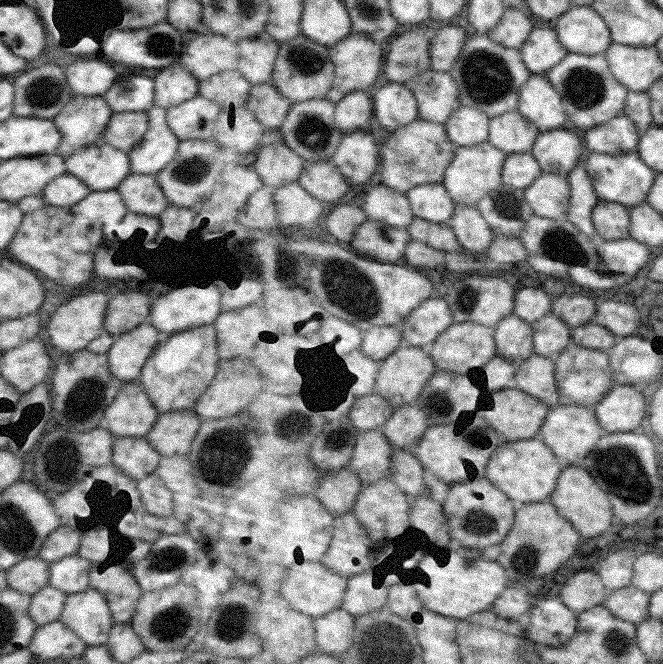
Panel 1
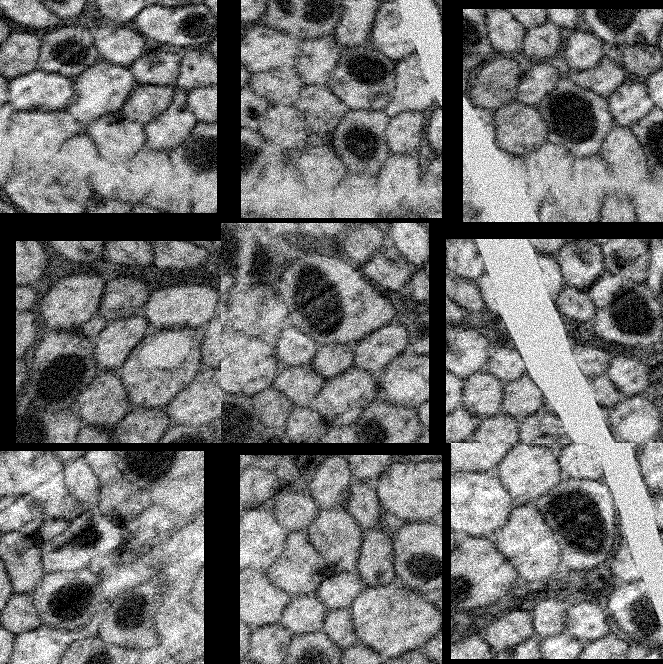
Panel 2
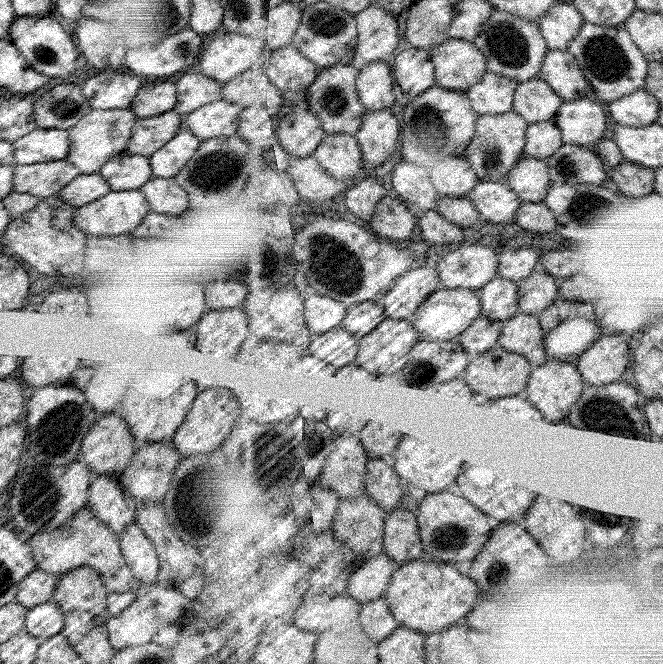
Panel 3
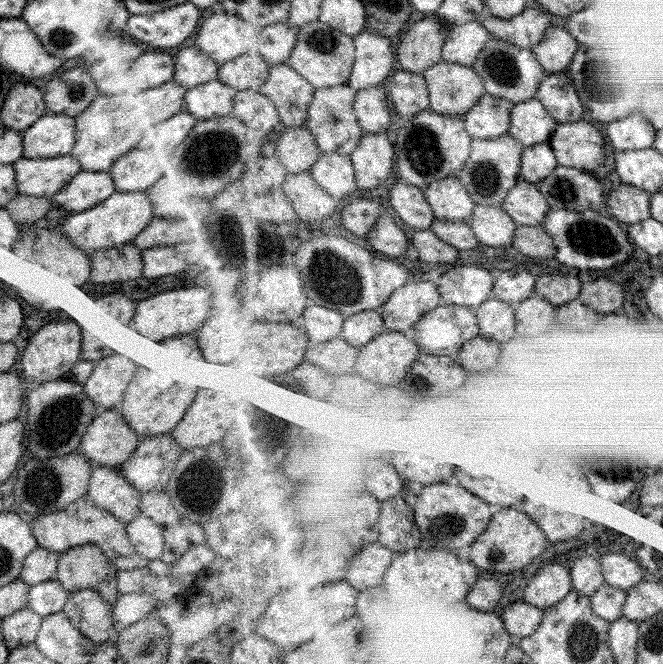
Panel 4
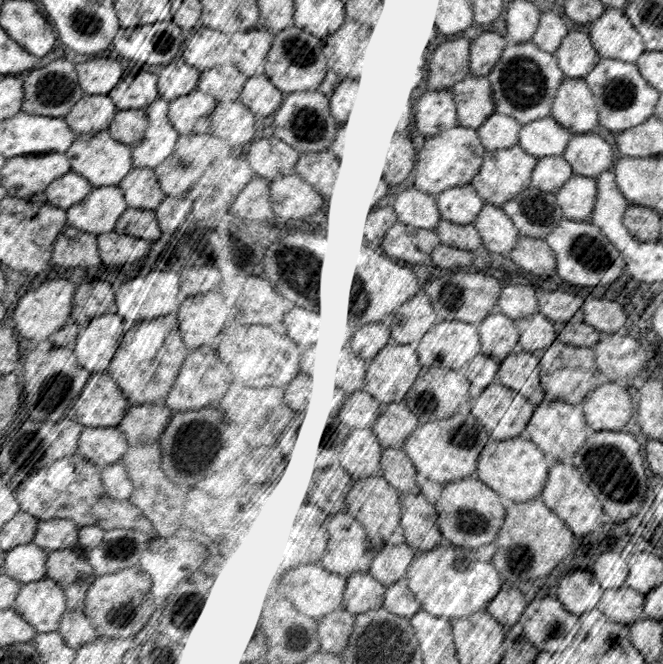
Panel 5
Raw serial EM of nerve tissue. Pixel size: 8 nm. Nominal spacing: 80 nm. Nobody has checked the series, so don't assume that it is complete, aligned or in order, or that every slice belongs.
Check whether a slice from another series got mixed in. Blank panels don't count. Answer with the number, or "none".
none

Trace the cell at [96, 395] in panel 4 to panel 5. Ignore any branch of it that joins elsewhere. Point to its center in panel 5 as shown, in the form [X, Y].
[95, 346]

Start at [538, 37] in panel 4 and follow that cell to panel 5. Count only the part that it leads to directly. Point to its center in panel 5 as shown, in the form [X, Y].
[551, 32]

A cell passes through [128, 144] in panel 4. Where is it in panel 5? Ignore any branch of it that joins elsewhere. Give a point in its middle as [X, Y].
[91, 116]

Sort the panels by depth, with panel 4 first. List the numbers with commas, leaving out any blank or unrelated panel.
4, 3, 2, 1, 5

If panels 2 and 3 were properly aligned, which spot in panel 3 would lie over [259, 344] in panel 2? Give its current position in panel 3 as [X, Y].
[288, 344]

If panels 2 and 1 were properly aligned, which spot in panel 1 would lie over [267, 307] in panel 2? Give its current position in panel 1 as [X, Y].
[303, 309]

